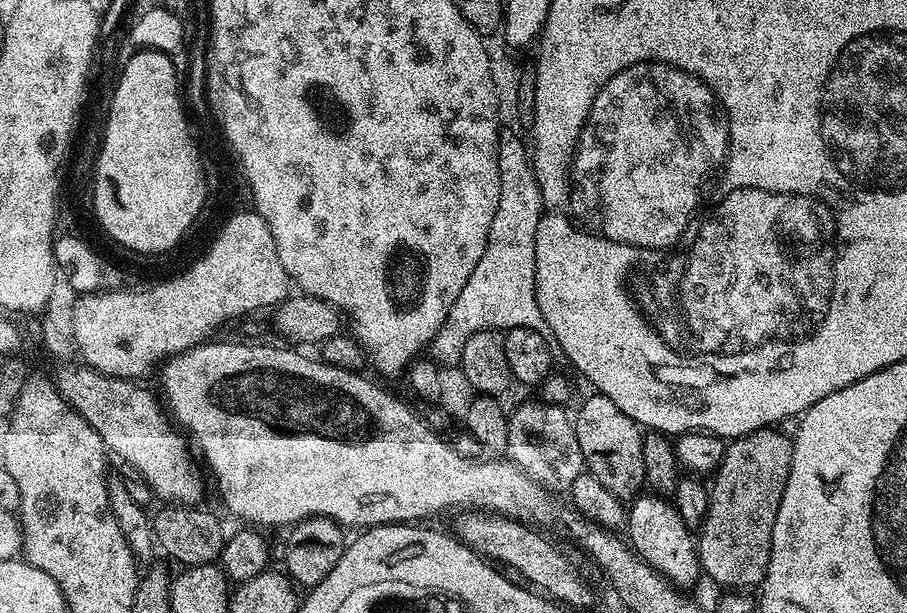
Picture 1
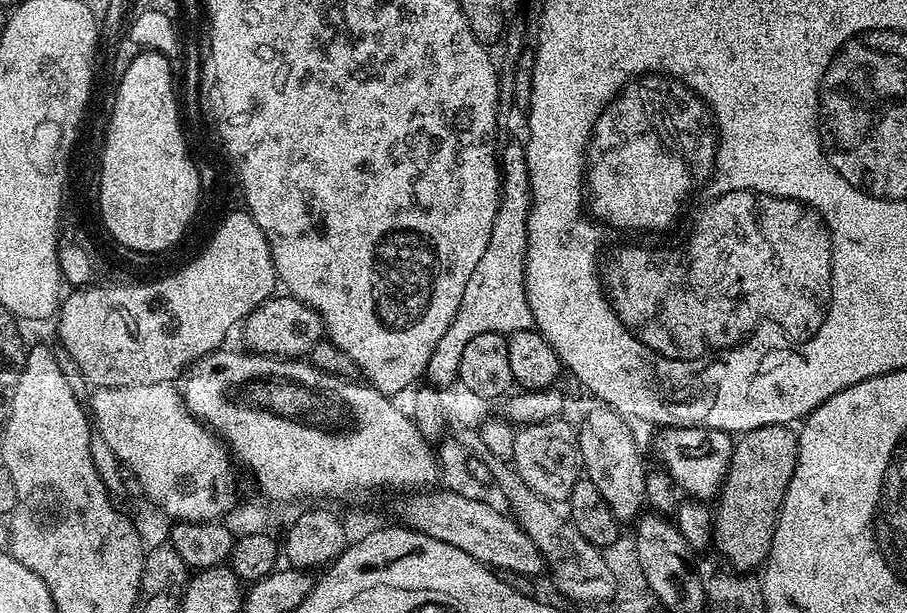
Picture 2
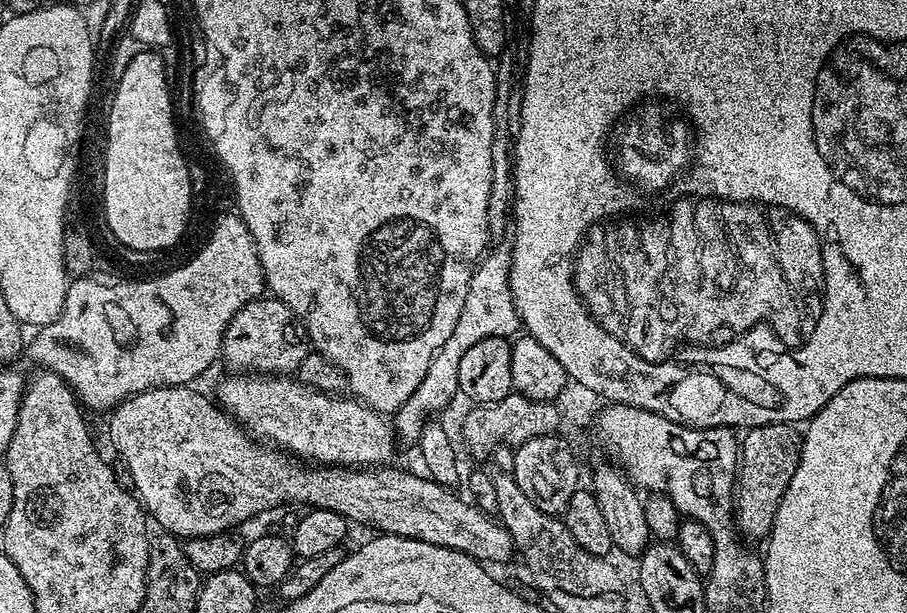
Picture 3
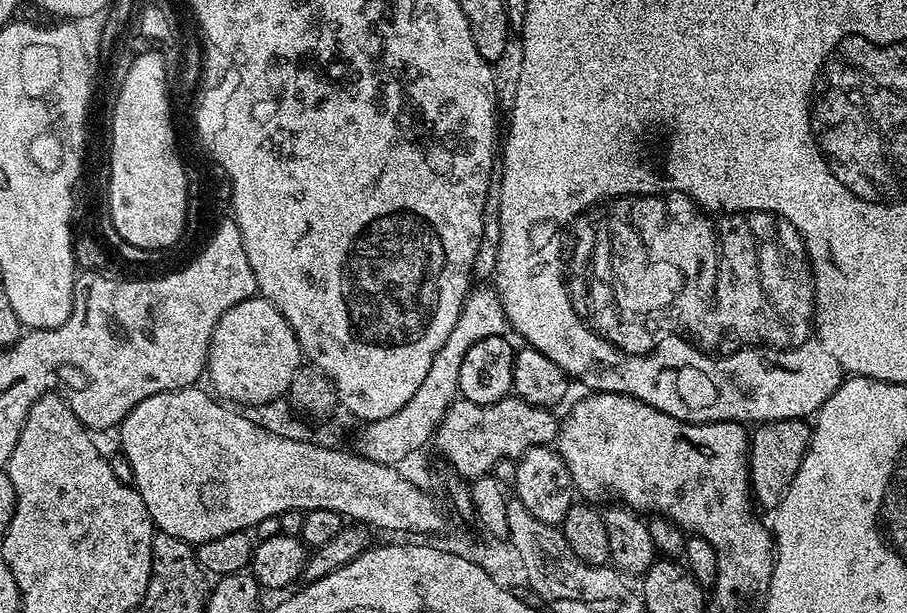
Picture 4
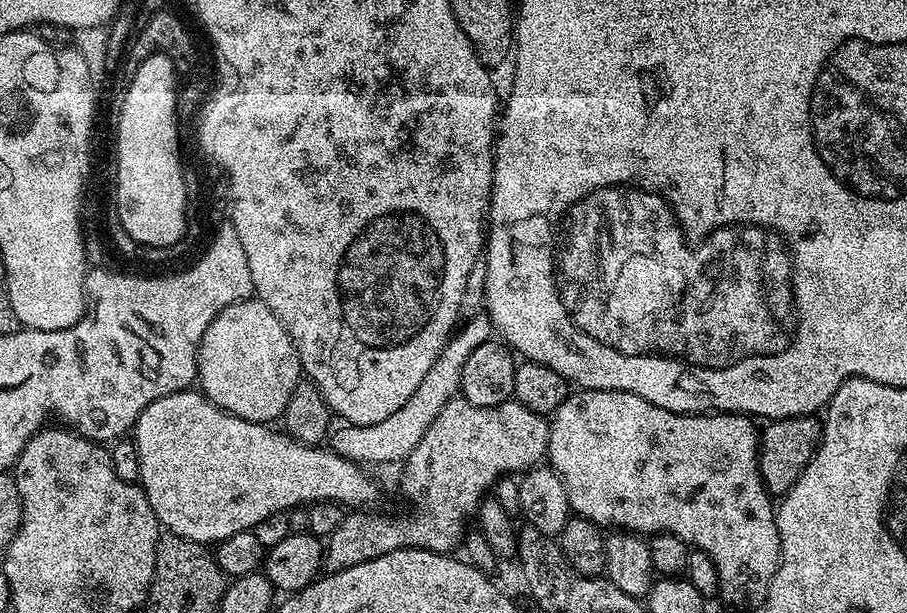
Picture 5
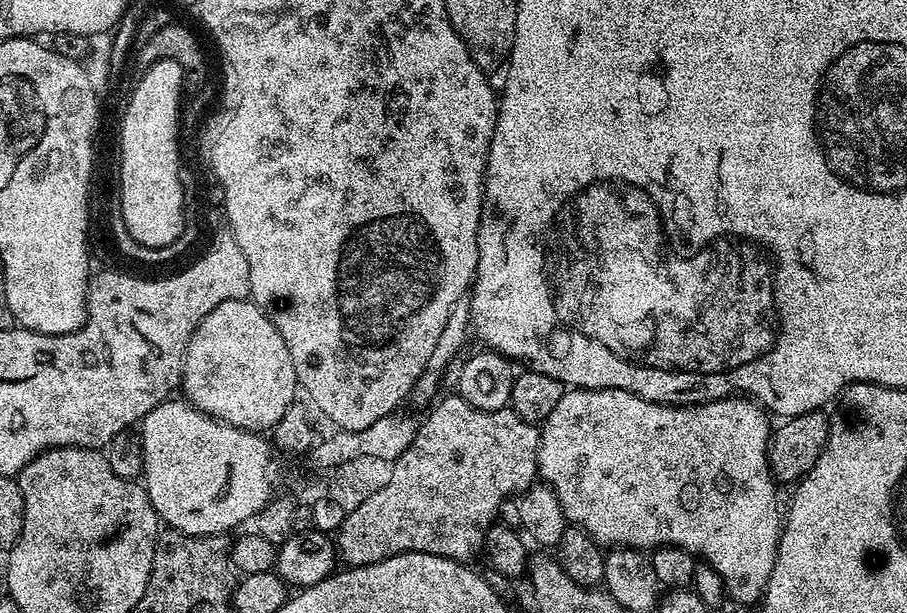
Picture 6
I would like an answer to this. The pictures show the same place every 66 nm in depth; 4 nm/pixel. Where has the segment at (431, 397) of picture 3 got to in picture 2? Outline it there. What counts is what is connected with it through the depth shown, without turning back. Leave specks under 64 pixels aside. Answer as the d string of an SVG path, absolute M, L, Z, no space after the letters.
M508 144L499 149L500 205L494 214L494 226L490 230L490 242L486 242L486 254L474 266L466 291L462 293L462 306L454 314L446 334L442 334L438 346L430 354L427 379L433 385L454 383L460 375L460 363L466 346L478 334L502 332L511 334L533 327L530 302L524 293L524 251L528 245L528 210L532 207L530 174L526 166L524 144Z

